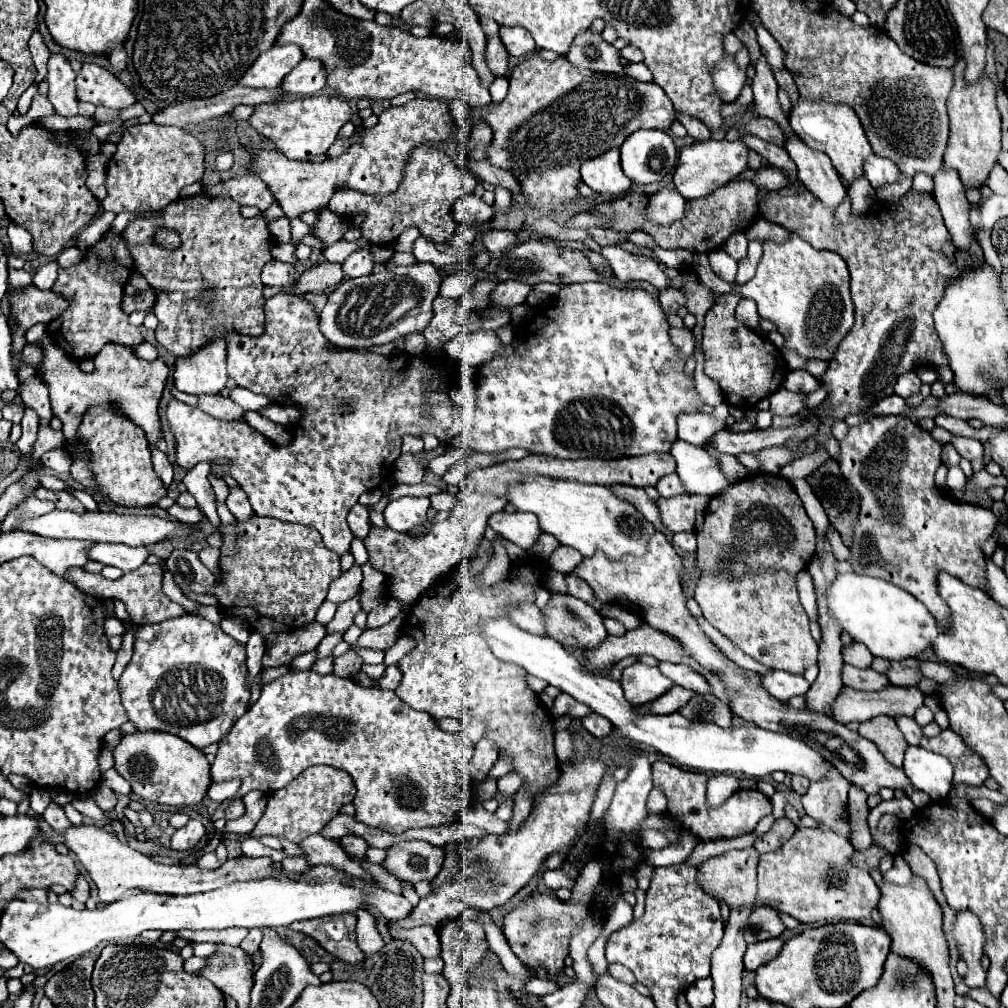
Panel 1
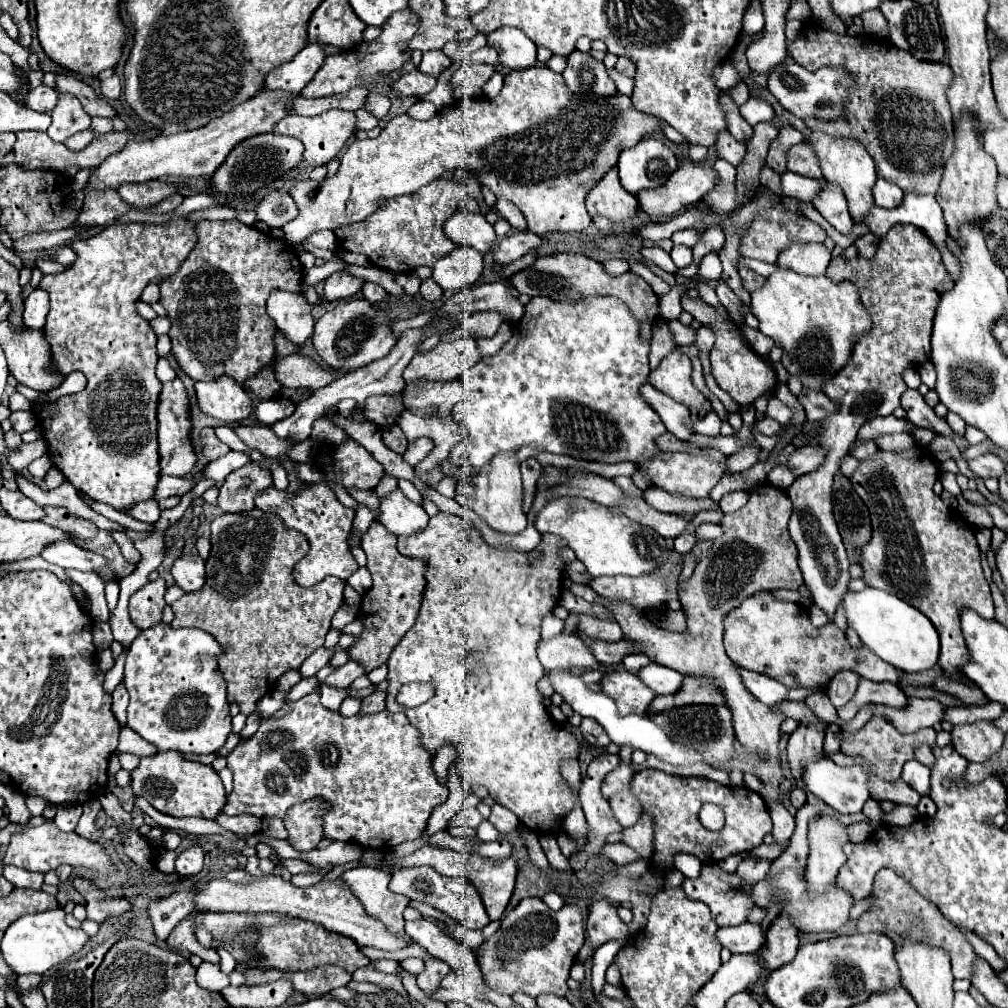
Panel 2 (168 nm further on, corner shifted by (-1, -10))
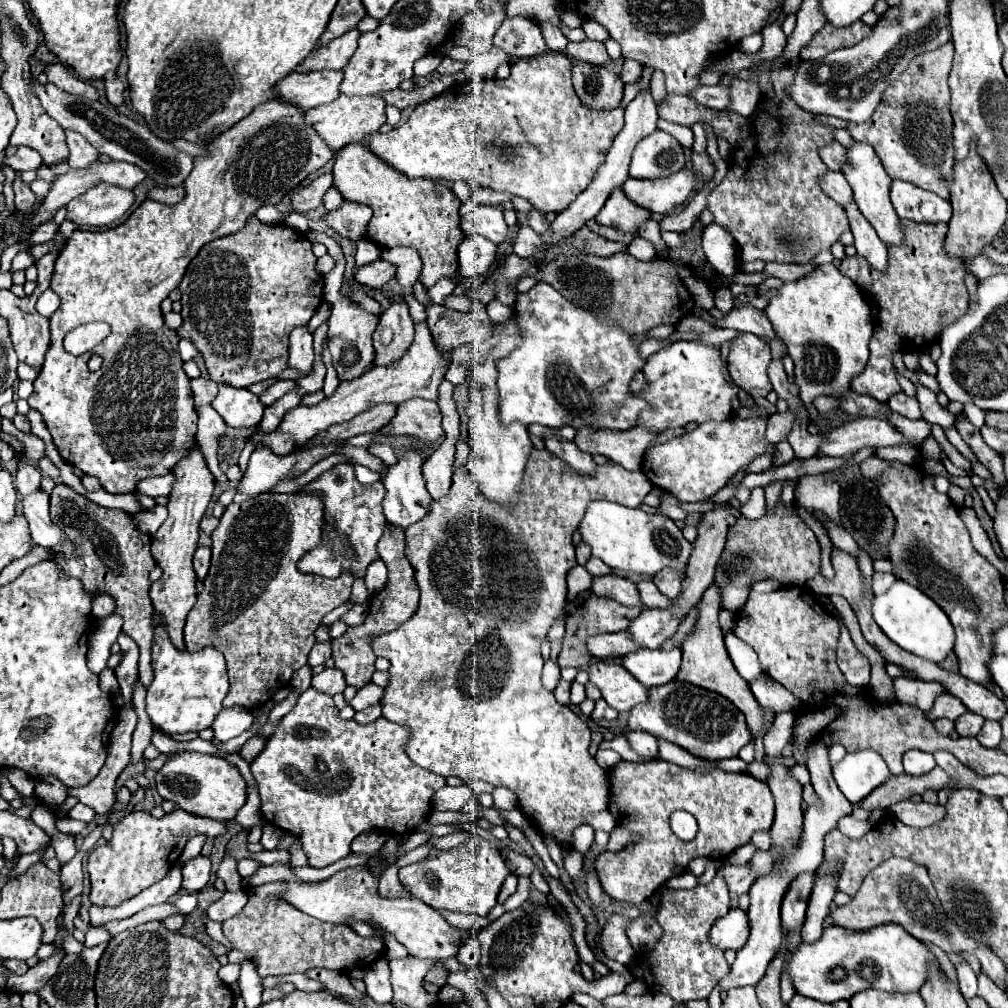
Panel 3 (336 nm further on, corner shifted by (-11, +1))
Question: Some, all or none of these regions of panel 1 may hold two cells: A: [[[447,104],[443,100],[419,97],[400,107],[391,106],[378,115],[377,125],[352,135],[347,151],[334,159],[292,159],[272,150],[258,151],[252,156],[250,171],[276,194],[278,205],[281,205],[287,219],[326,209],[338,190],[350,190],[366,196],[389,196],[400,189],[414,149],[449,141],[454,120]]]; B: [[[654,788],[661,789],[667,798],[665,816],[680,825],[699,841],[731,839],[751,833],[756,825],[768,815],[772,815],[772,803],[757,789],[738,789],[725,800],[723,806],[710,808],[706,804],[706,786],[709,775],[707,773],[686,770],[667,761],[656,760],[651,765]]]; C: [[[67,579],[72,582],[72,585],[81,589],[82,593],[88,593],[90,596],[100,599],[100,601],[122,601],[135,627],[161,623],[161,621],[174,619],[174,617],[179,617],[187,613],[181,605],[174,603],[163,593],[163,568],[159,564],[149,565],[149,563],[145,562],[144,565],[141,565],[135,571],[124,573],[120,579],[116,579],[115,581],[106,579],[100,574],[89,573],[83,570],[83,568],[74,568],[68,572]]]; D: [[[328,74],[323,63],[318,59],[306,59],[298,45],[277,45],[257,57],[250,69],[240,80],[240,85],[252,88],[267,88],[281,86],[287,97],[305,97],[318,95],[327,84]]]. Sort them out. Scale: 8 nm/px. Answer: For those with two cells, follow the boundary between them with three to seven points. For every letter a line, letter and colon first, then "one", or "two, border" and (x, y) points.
A: one
B: one
C: one
D: two, border (305, 59), (281, 81), (280, 85)

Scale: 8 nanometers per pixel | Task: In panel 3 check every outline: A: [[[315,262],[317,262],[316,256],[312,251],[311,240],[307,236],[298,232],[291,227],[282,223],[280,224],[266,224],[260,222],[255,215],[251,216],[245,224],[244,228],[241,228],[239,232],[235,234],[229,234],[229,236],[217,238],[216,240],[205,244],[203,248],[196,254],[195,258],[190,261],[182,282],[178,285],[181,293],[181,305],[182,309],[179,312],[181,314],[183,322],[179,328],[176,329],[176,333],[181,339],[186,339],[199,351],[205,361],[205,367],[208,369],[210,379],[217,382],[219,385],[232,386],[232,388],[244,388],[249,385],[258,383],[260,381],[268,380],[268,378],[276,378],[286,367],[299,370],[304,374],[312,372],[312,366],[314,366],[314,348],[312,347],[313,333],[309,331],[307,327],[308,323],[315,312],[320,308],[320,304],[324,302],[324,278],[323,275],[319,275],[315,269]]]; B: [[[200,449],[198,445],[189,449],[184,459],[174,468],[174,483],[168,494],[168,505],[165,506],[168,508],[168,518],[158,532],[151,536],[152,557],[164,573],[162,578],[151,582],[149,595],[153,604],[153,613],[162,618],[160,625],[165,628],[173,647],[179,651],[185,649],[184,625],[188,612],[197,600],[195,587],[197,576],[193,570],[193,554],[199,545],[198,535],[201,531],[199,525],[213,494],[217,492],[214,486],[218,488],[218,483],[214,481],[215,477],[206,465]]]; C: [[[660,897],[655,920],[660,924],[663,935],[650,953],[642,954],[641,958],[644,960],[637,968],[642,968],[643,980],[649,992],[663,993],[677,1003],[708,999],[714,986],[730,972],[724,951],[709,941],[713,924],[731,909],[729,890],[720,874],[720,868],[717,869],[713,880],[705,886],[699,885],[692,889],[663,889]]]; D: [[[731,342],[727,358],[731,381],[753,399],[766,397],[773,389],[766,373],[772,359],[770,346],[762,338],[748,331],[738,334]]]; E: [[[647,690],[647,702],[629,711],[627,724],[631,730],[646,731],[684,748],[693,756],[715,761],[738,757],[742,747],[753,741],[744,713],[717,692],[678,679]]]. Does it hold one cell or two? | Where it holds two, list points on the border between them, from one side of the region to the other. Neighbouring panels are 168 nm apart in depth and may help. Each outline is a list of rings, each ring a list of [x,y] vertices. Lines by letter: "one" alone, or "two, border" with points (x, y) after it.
A: two, border (306, 326), (297, 326), (288, 336), (288, 366)
B: one
C: one
D: one
E: one

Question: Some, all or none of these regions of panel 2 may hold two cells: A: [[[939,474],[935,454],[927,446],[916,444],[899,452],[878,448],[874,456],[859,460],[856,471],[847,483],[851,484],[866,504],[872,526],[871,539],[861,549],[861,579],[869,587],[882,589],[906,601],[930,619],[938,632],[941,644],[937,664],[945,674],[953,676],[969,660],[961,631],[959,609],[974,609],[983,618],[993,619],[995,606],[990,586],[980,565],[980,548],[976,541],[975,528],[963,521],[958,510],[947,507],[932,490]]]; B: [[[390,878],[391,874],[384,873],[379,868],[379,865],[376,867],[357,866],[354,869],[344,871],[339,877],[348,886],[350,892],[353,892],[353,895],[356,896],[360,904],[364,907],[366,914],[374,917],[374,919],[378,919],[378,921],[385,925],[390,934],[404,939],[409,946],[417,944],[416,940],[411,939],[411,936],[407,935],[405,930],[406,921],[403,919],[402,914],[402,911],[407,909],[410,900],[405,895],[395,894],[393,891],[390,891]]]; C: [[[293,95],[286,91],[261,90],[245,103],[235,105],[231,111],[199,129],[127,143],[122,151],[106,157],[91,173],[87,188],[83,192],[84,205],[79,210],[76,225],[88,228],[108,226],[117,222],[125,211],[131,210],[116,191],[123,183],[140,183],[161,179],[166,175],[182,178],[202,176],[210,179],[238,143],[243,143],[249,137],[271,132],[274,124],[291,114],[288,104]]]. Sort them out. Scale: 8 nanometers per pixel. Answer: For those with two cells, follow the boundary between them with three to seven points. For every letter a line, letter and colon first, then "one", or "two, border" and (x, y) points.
A: one
B: one
C: two, border (86, 189), (101, 189), (115, 190)

